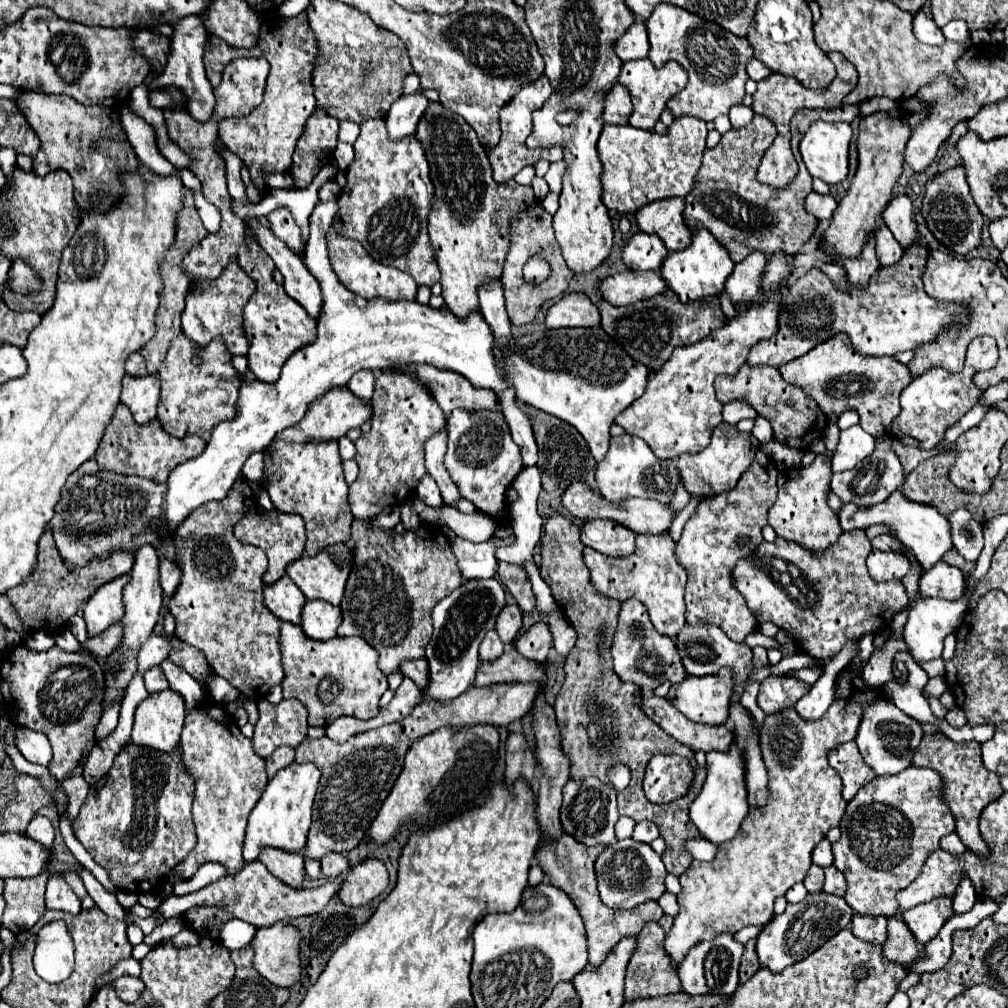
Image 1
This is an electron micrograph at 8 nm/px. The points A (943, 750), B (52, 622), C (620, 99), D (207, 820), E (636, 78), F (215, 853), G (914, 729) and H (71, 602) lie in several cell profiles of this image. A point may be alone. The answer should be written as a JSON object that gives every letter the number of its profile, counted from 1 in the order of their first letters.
{"A":1,"B":2,"C":3,"D":4,"E":5,"F":4,"G":6,"H":2}

